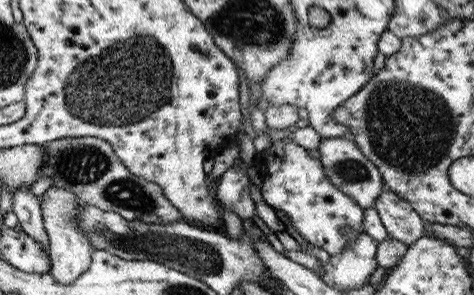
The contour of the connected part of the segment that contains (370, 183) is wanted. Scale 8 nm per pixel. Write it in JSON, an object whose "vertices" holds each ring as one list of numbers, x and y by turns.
{"vertices":[[350,137,323,138,319,141,319,163,325,171,327,181,350,198,362,210,373,207,376,196,384,189,382,179,377,168,369,162,369,159,359,152,359,148,354,144]]}

